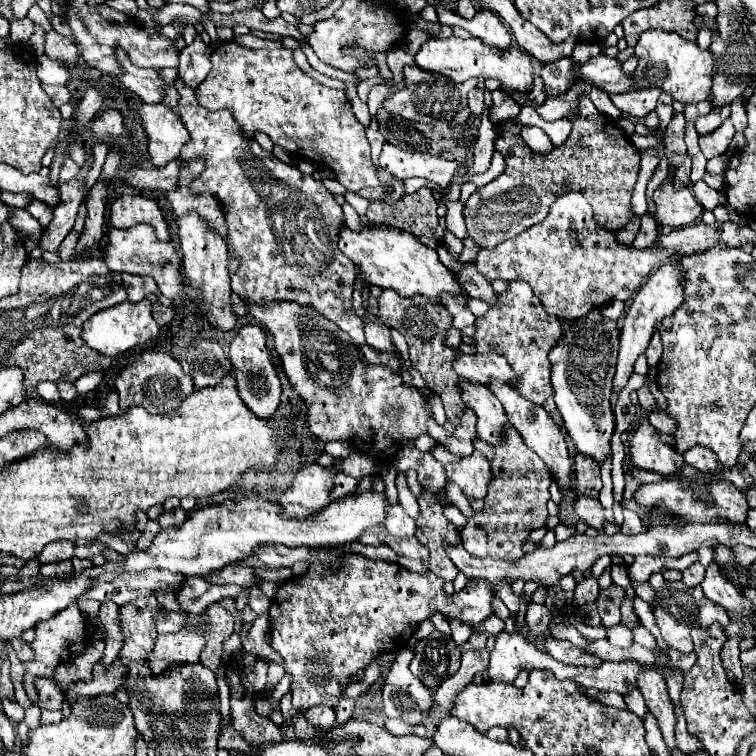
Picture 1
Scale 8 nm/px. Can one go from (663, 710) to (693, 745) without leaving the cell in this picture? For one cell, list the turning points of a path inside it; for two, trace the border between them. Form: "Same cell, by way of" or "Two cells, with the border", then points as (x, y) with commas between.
Two cells, with the border (676, 707), (675, 736), (677, 741), (677, 748)

